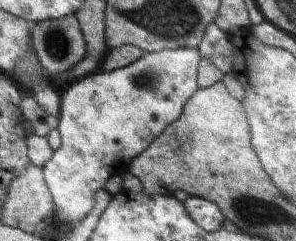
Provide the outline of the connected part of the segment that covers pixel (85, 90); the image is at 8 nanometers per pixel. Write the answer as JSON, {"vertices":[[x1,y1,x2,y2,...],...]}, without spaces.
{"vertices":[[180,48,174,51,148,53,129,66,112,71,99,70,85,78,68,81,61,90,59,131,61,146,42,168,43,180,53,199,55,215,52,223,81,221,92,206,94,192,104,190,113,175,123,176,132,160,146,151,148,146,182,115,186,102,198,90,197,69,199,50]]}

